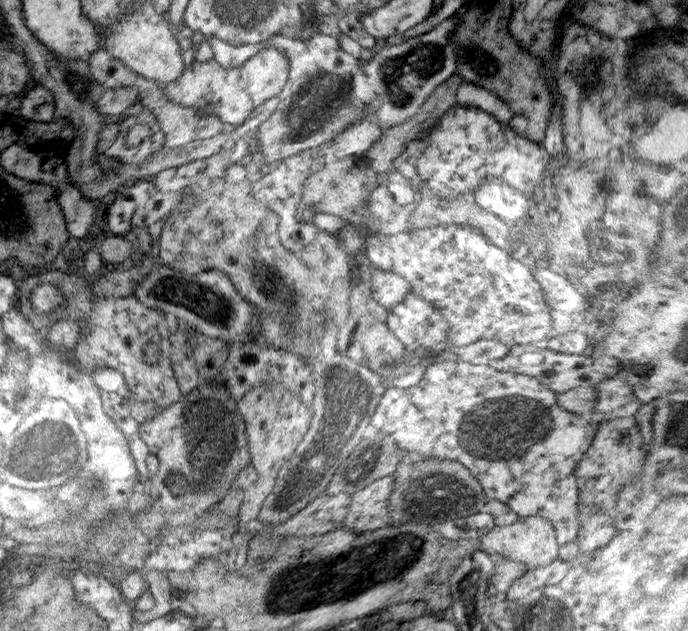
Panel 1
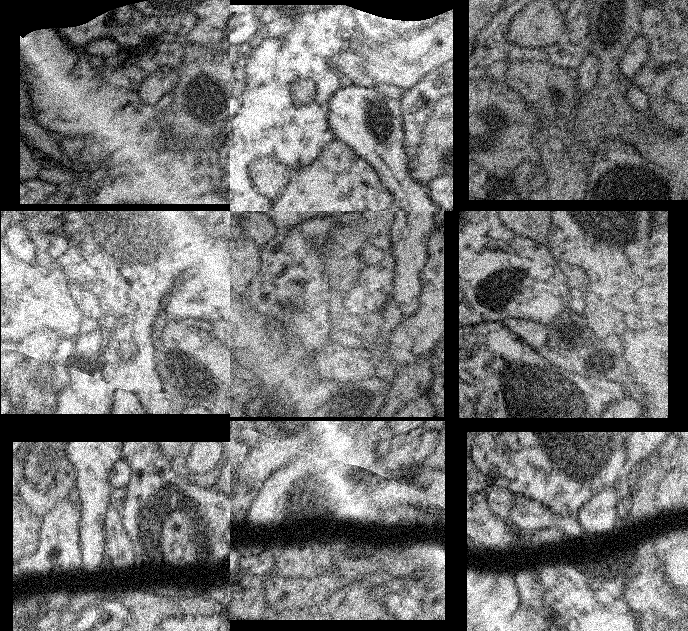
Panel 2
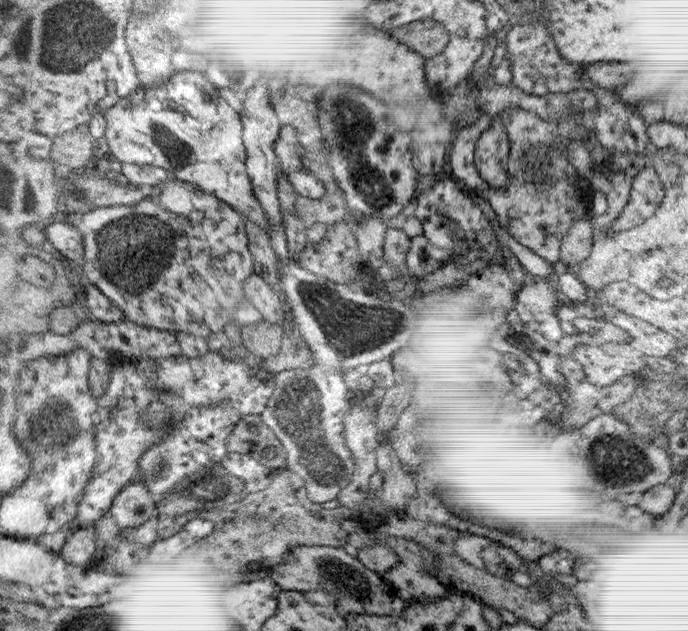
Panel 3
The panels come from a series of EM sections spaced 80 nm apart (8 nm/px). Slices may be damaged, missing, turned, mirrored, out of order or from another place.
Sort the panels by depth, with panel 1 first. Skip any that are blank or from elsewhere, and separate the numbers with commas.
1, 3, 2

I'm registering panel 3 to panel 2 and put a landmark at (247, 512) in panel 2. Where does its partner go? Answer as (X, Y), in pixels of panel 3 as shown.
(355, 407)

